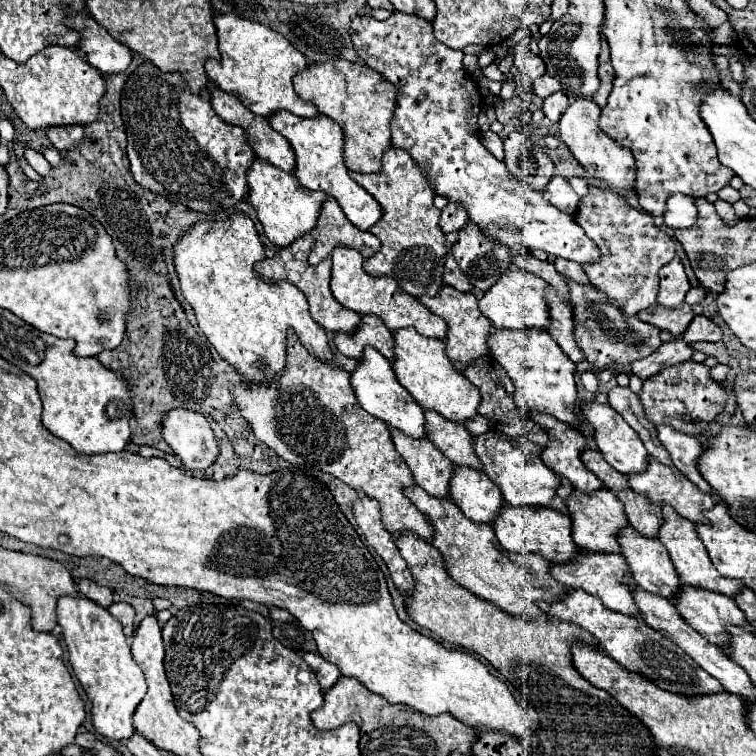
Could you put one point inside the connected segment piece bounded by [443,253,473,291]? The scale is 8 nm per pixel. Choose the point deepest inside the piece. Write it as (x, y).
(452, 276)

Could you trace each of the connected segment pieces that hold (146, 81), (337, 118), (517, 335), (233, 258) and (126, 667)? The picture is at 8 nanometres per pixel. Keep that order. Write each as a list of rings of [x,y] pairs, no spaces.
[[[145,61],[125,81],[121,93],[121,119],[127,133],[127,157],[131,161],[131,173],[141,187],[201,213],[231,209],[237,201],[245,199],[245,173],[255,161],[253,149],[239,127],[233,127],[217,117],[209,103],[209,91],[203,95],[193,95],[179,73],[163,73],[153,63]]]
[[[329,61],[329,63],[309,63],[303,71],[299,71],[293,77],[295,93],[313,103],[319,113],[331,117],[341,129],[345,137],[345,165],[349,171],[357,173],[377,173],[381,169],[381,155],[391,145],[389,143],[389,119],[393,117],[395,107],[395,87],[391,83],[385,83],[377,71],[369,71],[363,63],[351,63],[351,61]]]
[[[495,329],[487,341],[495,361],[509,373],[515,385],[515,401],[523,411],[539,411],[575,425],[575,363],[549,339],[549,333],[539,329]]]
[[[233,213],[223,221],[197,221],[179,237],[173,249],[173,265],[181,293],[193,307],[209,343],[245,381],[267,381],[283,371],[289,327],[315,357],[331,363],[329,339],[309,315],[305,295],[289,281],[269,281],[257,275],[253,263],[261,259],[265,259],[263,243],[253,221],[243,213]]]
[[[61,597],[57,603],[57,615],[69,651],[69,663],[93,705],[91,719],[95,731],[107,741],[129,739],[135,733],[133,713],[147,693],[147,683],[131,657],[129,641],[123,635],[121,623],[117,623],[107,609],[97,607],[97,603],[83,597]]]

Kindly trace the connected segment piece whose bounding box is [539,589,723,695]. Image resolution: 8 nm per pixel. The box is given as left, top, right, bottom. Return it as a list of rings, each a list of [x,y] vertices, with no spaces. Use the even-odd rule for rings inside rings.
[[[569,589],[567,595],[563,595],[559,601],[539,603],[539,607],[553,617],[561,617],[585,627],[609,657],[613,657],[625,669],[645,675],[665,691],[683,695],[711,695],[723,691],[721,683],[715,677],[697,667],[697,663],[693,663],[693,659],[689,659],[689,655],[685,655],[681,647],[665,639],[659,631],[651,629],[641,617],[629,617],[619,611],[611,611],[597,597],[585,593],[583,589]]]

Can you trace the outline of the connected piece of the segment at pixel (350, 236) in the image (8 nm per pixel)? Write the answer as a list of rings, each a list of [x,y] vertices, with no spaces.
[[[325,199],[317,217],[317,225],[313,229],[315,245],[309,251],[309,263],[319,263],[321,259],[331,255],[331,249],[337,245],[357,249],[365,259],[375,255],[381,247],[379,239],[369,233],[353,227],[349,219],[345,219],[343,211],[337,207],[335,199]]]

